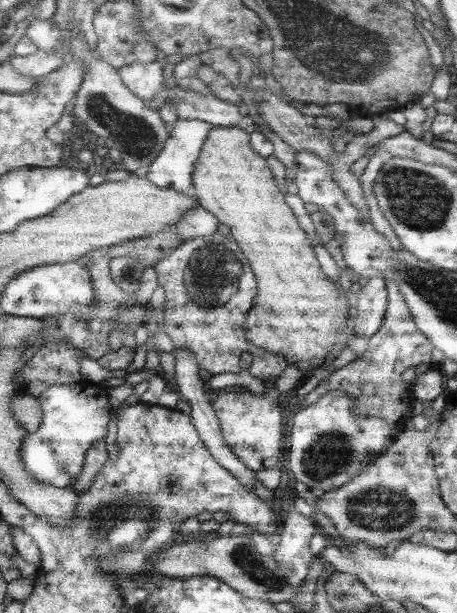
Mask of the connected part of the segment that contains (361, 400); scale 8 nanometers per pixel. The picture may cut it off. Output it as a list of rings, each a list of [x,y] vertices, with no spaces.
[[[383,278],[388,290],[388,306],[381,327],[375,335],[367,339],[369,347],[361,358],[356,358],[319,382],[310,394],[306,395],[307,405],[316,402],[328,391],[344,391],[352,401],[352,408],[358,414],[377,416],[385,420],[392,435],[386,439],[386,449],[396,440],[396,435],[403,429],[404,423],[411,417],[411,404],[415,401],[410,386],[403,381],[401,375],[409,367],[417,367],[421,363],[431,363],[433,345],[416,328],[412,313],[408,310],[406,299],[401,295],[395,280]]]

